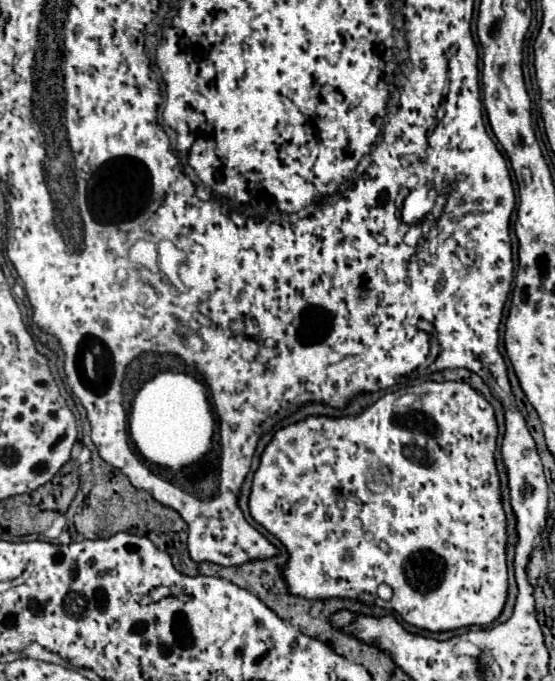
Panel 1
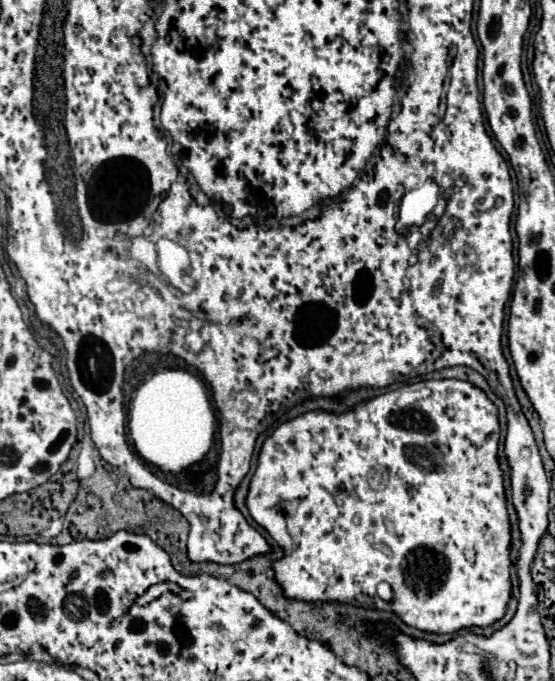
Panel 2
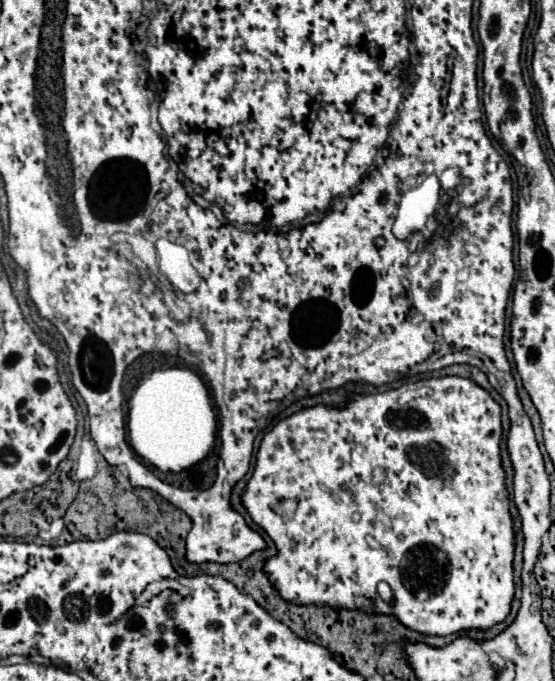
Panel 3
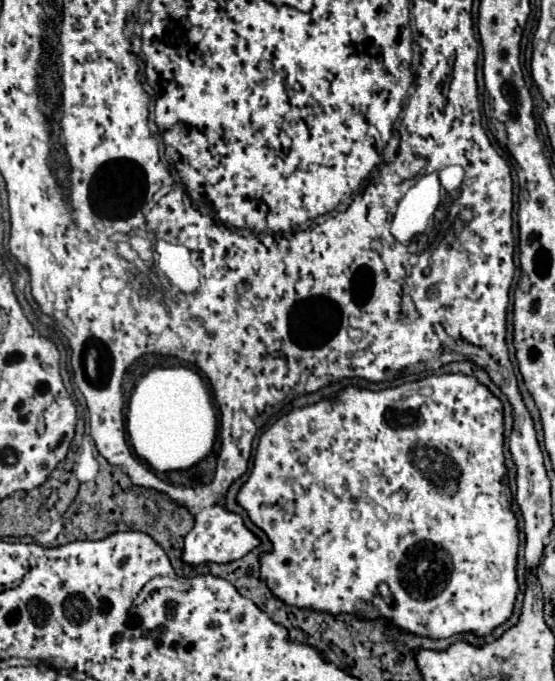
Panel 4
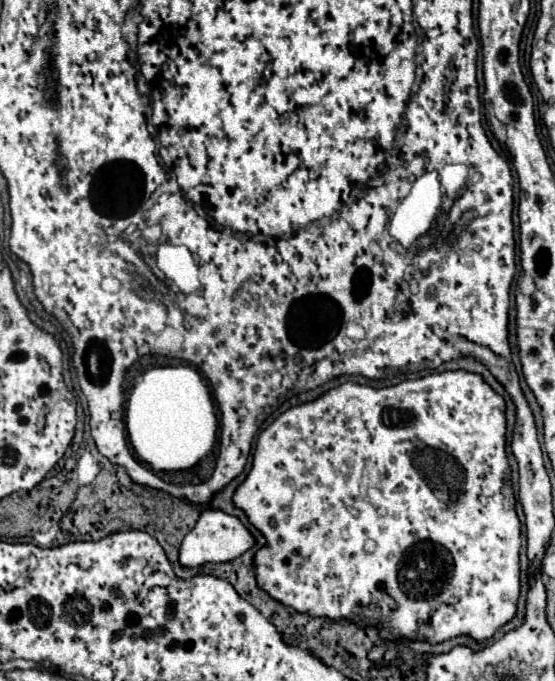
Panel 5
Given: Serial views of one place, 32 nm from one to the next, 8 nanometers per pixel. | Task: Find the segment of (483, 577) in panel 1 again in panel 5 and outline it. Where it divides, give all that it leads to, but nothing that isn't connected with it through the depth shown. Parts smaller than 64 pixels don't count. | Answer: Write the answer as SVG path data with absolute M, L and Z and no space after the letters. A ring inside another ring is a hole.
M454 370L454 372L440 372L440 374L428 374L424 378L416 378L416 380L404 380L396 386L388 386L388 388L370 388L370 386L362 386L362 384L354 384L354 382L344 382L328 392L324 392L322 396L318 396L312 402L300 404L300 406L292 406L288 408L284 414L280 414L266 430L260 432L258 442L256 442L256 450L254 450L254 458L252 458L252 468L246 476L246 480L234 490L232 502L234 506L238 506L240 510L246 512L250 524L254 524L266 538L266 544L256 552L256 582L260 584L260 588L264 588L264 592L268 592L268 596L272 596L274 600L278 600L284 606L294 608L300 614L308 614L308 616L316 616L316 618L330 618L332 622L338 620L350 620L354 624L360 624L360 628L364 626L376 626L380 630L380 638L382 640L426 640L430 644L438 644L456 636L470 636L476 642L484 642L488 638L492 638L496 634L498 628L502 628L506 622L510 622L516 616L518 610L518 598L520 598L520 520L516 516L516 498L514 498L514 490L510 484L510 464L508 464L508 456L506 456L506 402L504 398L494 392L480 374L476 372L468 372L468 370ZM358 486L358 488L354 488ZM362 486L362 488L360 488ZM508 490L508 492L506 492ZM370 520L372 520L372 534L370 534ZM378 528L378 530L376 530ZM368 542L372 542L372 550L368 550ZM384 586L384 588L382 588ZM390 598L390 600L386 600ZM366 622L366 624L362 624ZM376 622L376 624L370 624Z

